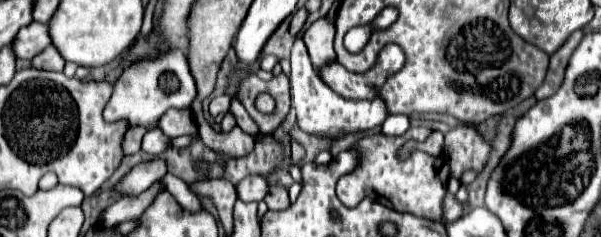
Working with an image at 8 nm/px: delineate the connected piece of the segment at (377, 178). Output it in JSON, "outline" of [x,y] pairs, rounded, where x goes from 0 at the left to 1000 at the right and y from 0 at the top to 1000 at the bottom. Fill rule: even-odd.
{"outline":[[[622,565],[599,591],[596,616],[602,624],[606,650],[602,692],[586,734],[569,743],[559,785],[562,844],[572,869],[596,869],[606,827],[616,827],[659,895],[679,895],[712,928],[735,928],[735,835],[742,819],[745,743],[742,759],[729,759],[725,667],[705,641],[686,641],[682,667],[669,675],[662,658],[662,633],[669,624],[669,574],[649,582],[649,574]]]}

